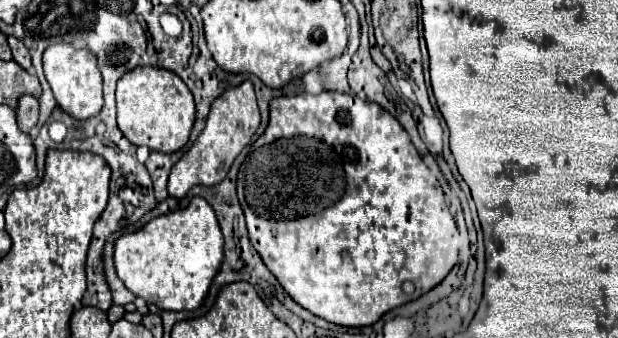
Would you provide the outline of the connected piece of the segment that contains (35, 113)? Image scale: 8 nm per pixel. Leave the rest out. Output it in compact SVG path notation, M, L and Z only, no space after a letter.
M21 96L21 102L17 106L17 122L23 132L31 132L31 128L39 120L39 100L35 96Z

